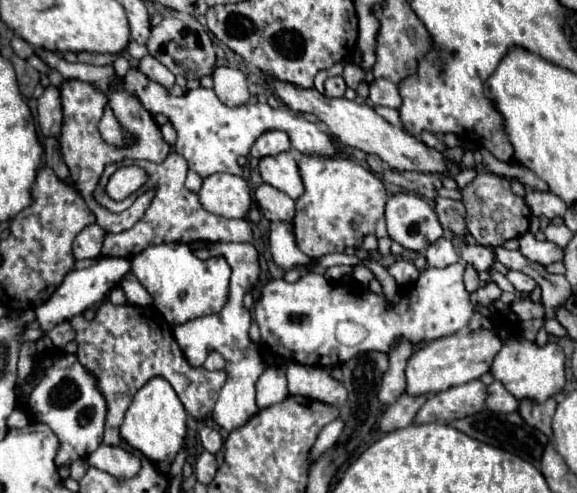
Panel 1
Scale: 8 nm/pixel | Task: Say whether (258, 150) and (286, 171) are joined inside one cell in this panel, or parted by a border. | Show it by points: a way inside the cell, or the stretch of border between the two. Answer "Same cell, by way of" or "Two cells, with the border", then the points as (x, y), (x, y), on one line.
Two cells, with the border (259, 160), (263, 159), (263, 157), (272, 157), (275, 155), (279, 155), (279, 153), (292, 151)

